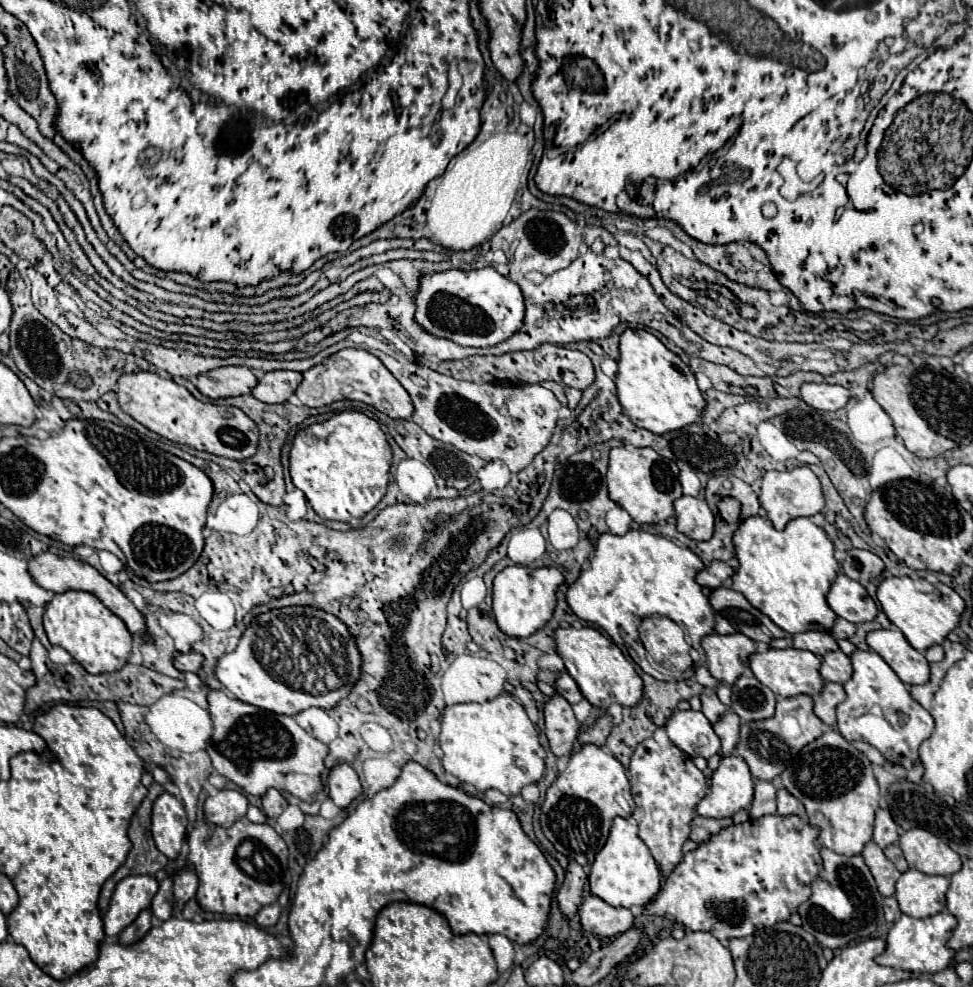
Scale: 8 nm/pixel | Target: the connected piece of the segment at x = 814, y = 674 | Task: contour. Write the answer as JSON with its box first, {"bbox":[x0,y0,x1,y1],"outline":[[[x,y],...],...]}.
{"bbox":[749,648,823,698],"outline":[[[769,648],[767,652],[755,652],[753,656],[749,656],[749,668],[755,674],[755,678],[767,688],[771,688],[777,696],[783,696],[783,698],[799,696],[799,694],[817,696],[823,690],[819,664],[821,660],[815,654],[807,650],[797,650],[797,648],[785,648],[785,650]]]}

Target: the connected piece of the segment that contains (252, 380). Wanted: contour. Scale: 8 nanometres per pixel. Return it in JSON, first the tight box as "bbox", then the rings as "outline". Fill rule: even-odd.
{"bbox":[193,366,257,400],"outline":[[[221,366],[199,374],[193,384],[203,396],[217,400],[251,392],[251,388],[257,384],[257,378],[245,366]]]}

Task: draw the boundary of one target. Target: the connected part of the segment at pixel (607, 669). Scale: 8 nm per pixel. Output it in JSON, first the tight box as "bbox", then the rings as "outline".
{"bbox":[555,626,643,708],"outline":[[[591,626],[583,628],[557,628],[555,630],[557,654],[563,658],[567,672],[577,682],[585,700],[597,708],[607,708],[611,704],[621,704],[631,708],[643,696],[643,680],[633,668],[633,662],[619,650],[619,646]]]}

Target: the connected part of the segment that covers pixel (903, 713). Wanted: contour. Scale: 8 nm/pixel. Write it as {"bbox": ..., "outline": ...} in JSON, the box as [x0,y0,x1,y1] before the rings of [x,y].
{"bbox":[837,650,933,768],"outline":[[[855,650],[851,654],[853,676],[843,684],[847,700],[837,706],[837,728],[849,742],[863,740],[875,746],[891,764],[913,768],[917,750],[933,730],[931,714],[917,704],[897,674],[873,652]]]}

